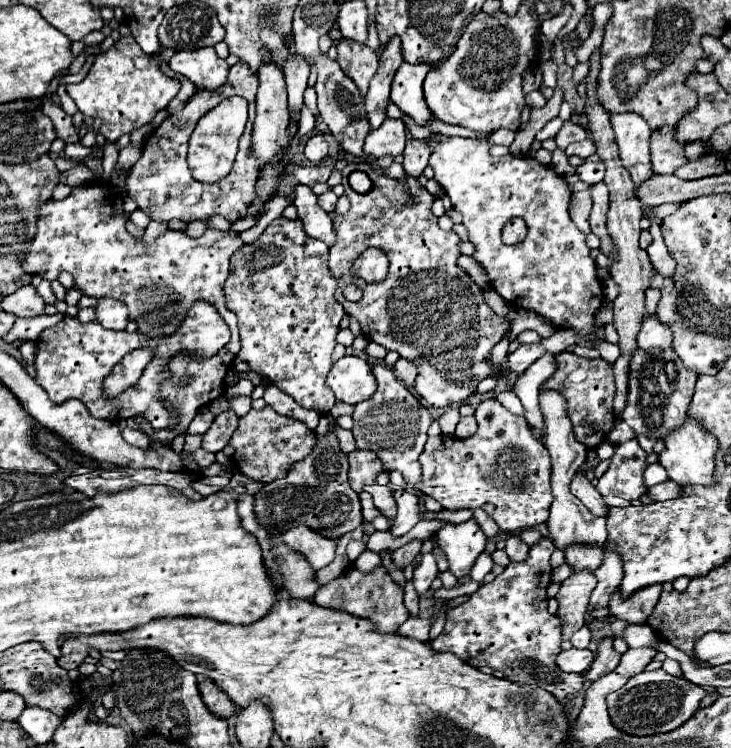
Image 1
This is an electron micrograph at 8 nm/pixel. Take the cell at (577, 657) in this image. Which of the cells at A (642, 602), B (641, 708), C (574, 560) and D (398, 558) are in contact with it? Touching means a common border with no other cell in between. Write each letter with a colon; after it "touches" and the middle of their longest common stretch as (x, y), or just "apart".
A: apart
B: apart
C: apart
D: apart

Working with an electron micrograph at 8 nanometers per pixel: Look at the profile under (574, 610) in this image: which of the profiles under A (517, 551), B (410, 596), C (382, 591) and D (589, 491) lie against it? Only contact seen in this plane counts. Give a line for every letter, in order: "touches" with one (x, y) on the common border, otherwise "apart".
A: apart
B: apart
C: apart
D: apart

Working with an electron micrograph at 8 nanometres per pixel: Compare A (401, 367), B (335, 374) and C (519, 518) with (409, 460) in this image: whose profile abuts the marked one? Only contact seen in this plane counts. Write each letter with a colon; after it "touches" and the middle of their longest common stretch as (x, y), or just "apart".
A: touches (398, 377)
B: touches (375, 388)
C: touches (419, 461)

